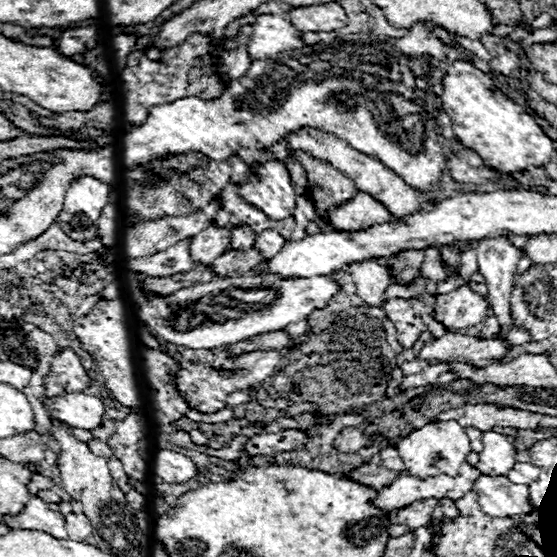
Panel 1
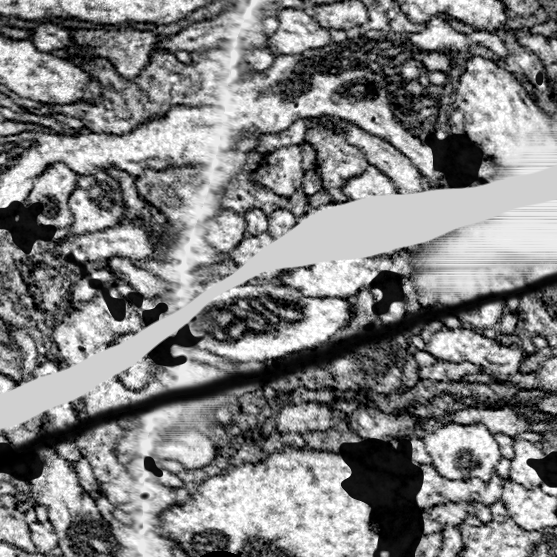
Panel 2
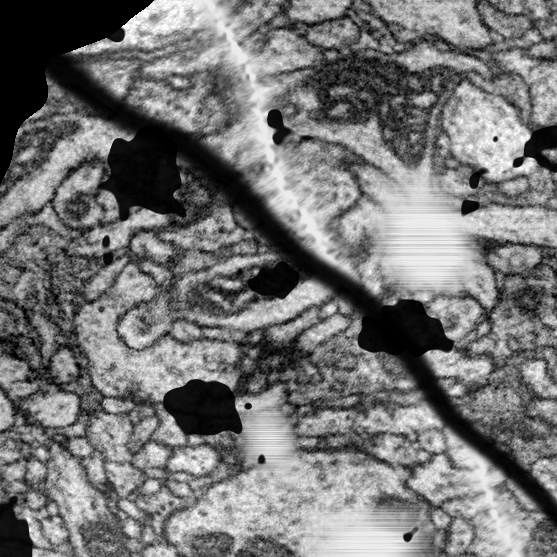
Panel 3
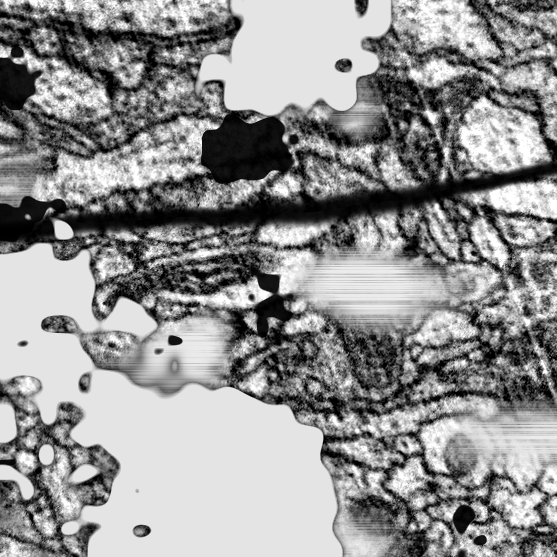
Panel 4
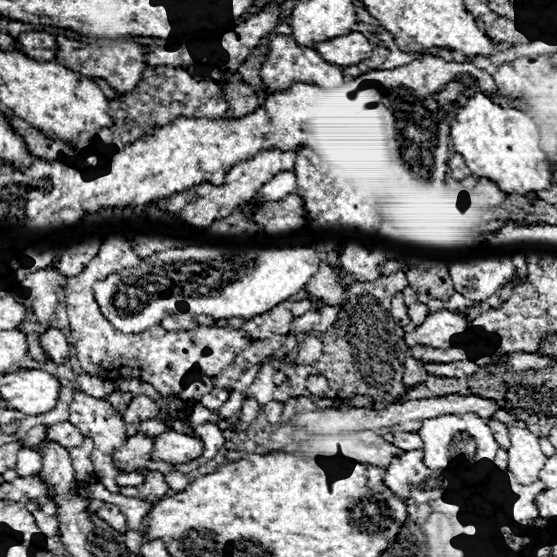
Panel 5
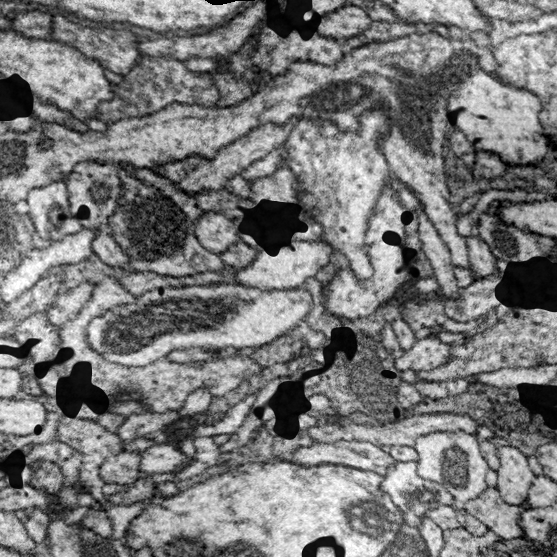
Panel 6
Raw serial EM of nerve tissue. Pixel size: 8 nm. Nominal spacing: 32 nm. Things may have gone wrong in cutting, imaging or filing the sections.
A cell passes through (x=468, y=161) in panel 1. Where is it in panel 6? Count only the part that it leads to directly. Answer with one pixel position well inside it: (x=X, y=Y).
(x=487, y=167)

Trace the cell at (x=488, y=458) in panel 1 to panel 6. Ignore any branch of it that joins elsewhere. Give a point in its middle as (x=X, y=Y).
(x=515, y=478)

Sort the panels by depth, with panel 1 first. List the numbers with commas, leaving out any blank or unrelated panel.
1, 2, 3, 4, 5, 6

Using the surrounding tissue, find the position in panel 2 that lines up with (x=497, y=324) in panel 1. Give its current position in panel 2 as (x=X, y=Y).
(x=516, y=325)

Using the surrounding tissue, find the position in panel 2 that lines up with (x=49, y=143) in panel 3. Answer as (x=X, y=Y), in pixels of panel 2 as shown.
(x=18, y=153)

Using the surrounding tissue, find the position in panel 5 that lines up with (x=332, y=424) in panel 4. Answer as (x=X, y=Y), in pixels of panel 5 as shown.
(x=333, y=421)

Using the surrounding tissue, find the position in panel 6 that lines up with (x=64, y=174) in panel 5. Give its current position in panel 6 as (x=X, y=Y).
(x=62, y=134)

